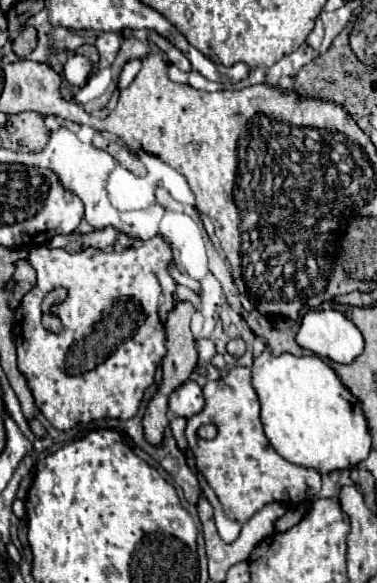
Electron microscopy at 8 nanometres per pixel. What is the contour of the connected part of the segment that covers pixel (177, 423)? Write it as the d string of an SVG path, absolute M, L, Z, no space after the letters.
M173 417L173 419L171 419L171 429L173 429L173 435L175 435L181 451L187 449L187 447L185 447L185 445L187 445L187 439L185 439L185 423L187 423L185 417Z

